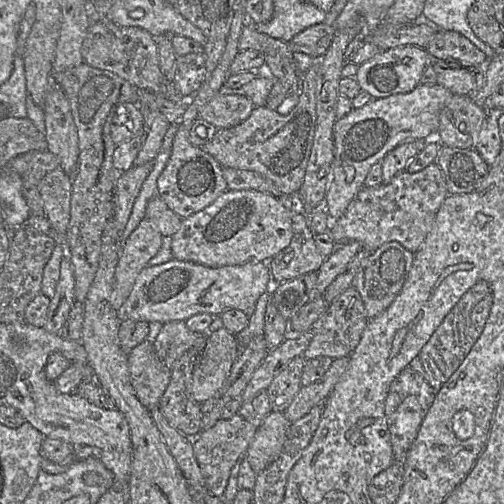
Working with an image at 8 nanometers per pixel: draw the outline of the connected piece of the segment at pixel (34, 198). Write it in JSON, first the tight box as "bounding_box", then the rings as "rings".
{"bounding_box":[5,150,59,217],"rings":[[[32,150],[11,159],[5,168],[16,171],[22,178],[22,194],[31,215],[45,217],[40,194],[40,182],[51,171],[59,168],[58,158],[51,152]]]}

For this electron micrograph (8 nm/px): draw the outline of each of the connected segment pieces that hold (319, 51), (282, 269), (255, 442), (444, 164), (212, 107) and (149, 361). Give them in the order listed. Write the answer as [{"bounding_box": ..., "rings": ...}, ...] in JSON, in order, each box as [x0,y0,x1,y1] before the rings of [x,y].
[{"bounding_box":[289,23,337,60],"rings":[[[324,23],[310,26],[289,42],[291,51],[302,52],[320,60],[329,49],[337,30],[335,25]]]},{"bounding_box":[267,213,325,285],"rings":[[[292,213],[290,244],[267,263],[272,285],[280,284],[309,272],[317,272],[325,257],[318,250],[314,234],[304,213]]]},{"bounding_box":[246,411,291,474],"rings":[[[272,411],[265,417],[246,451],[246,458],[256,474],[279,456],[291,424],[284,412]]]},{"bounding_box":[436,146,490,195],"rings":[[[442,146],[436,163],[444,174],[448,195],[475,191],[486,178],[490,168],[472,148]]]},{"bounding_box":[199,93,254,129],"rings":[[[217,93],[202,108],[199,116],[219,129],[228,129],[245,121],[254,108],[246,96]]]},{"bounding_box":[128,341,171,409],"rings":[[[143,341],[128,353],[130,382],[141,404],[147,409],[158,408],[169,385],[171,369],[157,356],[153,343]]]}]

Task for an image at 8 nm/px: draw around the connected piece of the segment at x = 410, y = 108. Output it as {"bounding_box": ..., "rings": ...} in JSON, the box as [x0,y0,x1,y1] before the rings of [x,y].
{"bounding_box":[321,83,452,221],"rings":[[[420,83],[410,92],[378,98],[361,108],[353,108],[345,117],[335,122],[334,161],[324,203],[321,206],[331,221],[336,221],[344,214],[348,205],[364,186],[365,178],[375,163],[381,162],[390,151],[406,141],[420,139],[429,141],[436,137],[441,111],[452,96],[450,90],[438,83],[434,85]]]}

